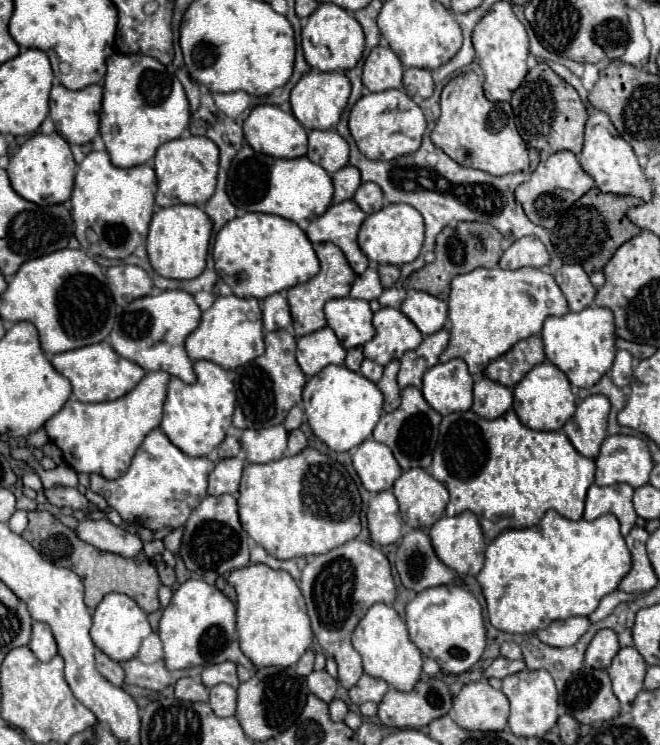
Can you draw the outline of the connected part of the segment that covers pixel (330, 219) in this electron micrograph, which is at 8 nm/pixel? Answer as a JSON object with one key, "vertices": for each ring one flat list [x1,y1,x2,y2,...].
{"vertices":[[344,200,340,204,332,204,322,216,310,220,306,236,312,242,336,244,348,258,352,270,362,274,368,268,368,258,360,250,356,236,364,218,366,214,354,200]]}

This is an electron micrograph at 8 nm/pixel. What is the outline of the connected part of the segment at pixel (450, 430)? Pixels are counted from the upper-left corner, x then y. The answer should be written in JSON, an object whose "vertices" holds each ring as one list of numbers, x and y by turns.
{"vertices":[[468,410,464,414,454,412,442,418,434,460,428,472,436,480,440,480,450,492,446,514,456,516,464,510,474,512,480,520,484,536,488,540,494,540,504,530,536,526,546,510,556,510,560,516,568,520,580,520,584,512,586,492,594,482,596,464,594,460,582,456,562,430,558,432,530,430,518,420,518,416,512,410,508,410,504,416,496,420,484,420]]}

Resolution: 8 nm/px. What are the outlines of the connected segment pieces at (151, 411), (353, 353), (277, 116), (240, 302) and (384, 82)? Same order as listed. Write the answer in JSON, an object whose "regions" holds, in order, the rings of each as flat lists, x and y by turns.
{"regions":[[[148,372,132,392,112,402,84,404,70,398,64,408,44,424,44,428,50,440,62,450,66,464,76,472,100,474,110,480,118,478,128,470,134,452,146,434,160,426,168,380,168,372]],[[358,346,358,348,352,348,352,350,348,350,348,356,346,356,346,368,350,368,350,370,354,370,354,372,358,372,360,370,360,364,362,364,362,360,364,360,364,354,362,354,362,346]],[[262,104,252,108,250,116,244,120,244,136,256,152,272,158,300,158,308,150,306,130,302,128,302,124,298,124,296,116,272,104]],[[218,296,214,306,202,314,200,326,186,338,186,350,192,360,210,360,226,370,236,370,246,362,262,356,264,352,264,328,262,310,256,298]],[[376,46,364,62,362,82,370,92,382,92,390,88,400,88,402,74,404,66,398,56,390,48]]]}

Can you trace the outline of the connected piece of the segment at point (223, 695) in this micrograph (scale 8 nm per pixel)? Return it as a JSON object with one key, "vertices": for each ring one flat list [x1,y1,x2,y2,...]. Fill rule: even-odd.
{"vertices":[[218,684,218,686,210,688,208,704,212,706,216,716,234,716,234,712,236,712,236,690,228,684]]}

